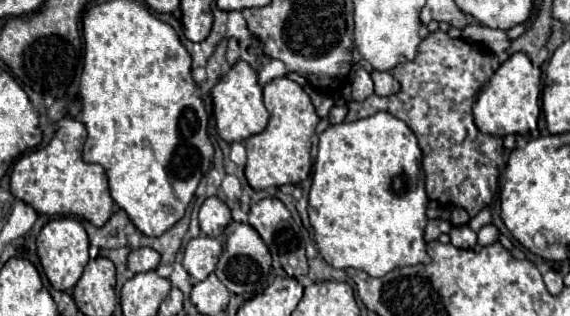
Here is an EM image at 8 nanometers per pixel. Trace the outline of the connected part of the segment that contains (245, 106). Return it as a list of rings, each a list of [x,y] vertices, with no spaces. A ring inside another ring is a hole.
[[[237,61],[211,89],[215,119],[217,119],[217,133],[227,143],[245,141],[247,137],[261,133],[269,121],[269,113],[263,105],[263,87],[257,81],[257,71],[247,61]]]

